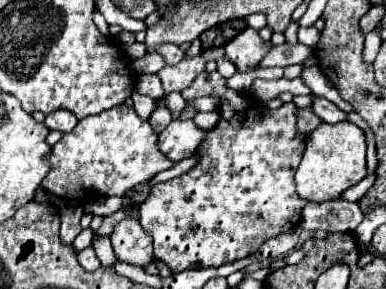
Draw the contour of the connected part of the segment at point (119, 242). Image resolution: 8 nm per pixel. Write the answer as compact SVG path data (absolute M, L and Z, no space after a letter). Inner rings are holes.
M122 220L116 226L116 232L112 232L110 240L120 262L140 268L146 268L150 262L154 262L152 238L144 232L138 220Z

